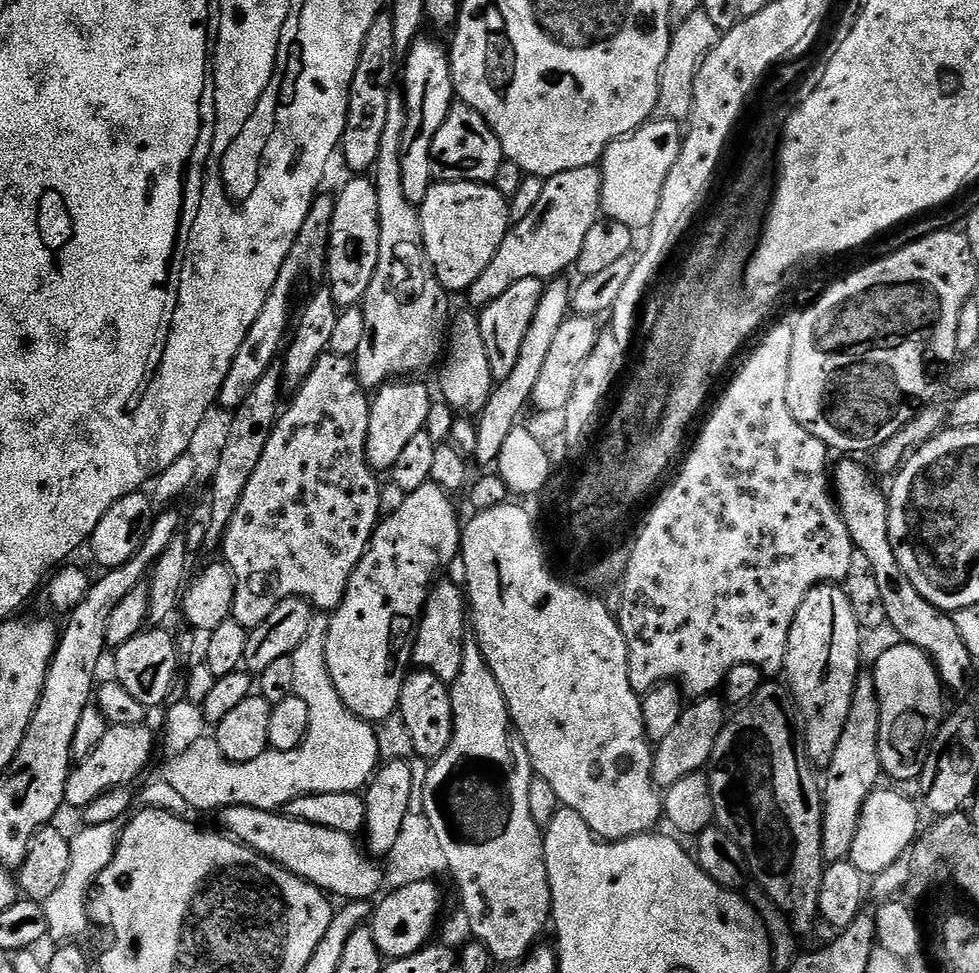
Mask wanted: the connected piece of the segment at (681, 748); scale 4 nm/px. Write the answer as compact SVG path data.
M716 694L699 697L685 707L682 718L678 718L674 730L670 730L670 735L662 738L662 742L655 745L652 757L652 779L655 780L657 789L666 790L674 786L674 782L682 782L682 778L707 769L714 746L720 737L720 731L726 723L724 708L726 709L725 701Z

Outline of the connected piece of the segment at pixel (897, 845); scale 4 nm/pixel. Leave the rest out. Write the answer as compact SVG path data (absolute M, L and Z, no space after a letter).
M883 788L872 792L866 798L858 822L858 834L854 834L854 846L850 846L848 855L848 859L854 866L858 866L858 870L865 878L875 878L878 874L882 874L882 870L890 870L894 862L904 860L906 856L904 851L912 843L912 847L917 843L918 833L921 831L922 812L917 801L912 801L910 797L903 796L900 792L891 792L890 789Z

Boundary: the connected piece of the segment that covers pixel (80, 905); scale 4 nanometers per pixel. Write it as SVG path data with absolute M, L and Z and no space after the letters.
M125 821L102 822L102 826L84 824L70 836L70 870L66 870L66 878L58 885L58 890L49 900L43 901L46 914L48 936L56 942L68 942L79 932L90 928L90 913L88 911L88 893L92 890L98 874L110 866L116 853L120 836L124 832Z

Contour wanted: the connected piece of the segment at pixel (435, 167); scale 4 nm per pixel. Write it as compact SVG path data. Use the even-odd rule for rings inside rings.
M453 103L446 122L442 122L432 143L432 174L440 182L470 182L471 184L492 184L498 170L504 165L504 151L498 142L496 132L469 104Z

